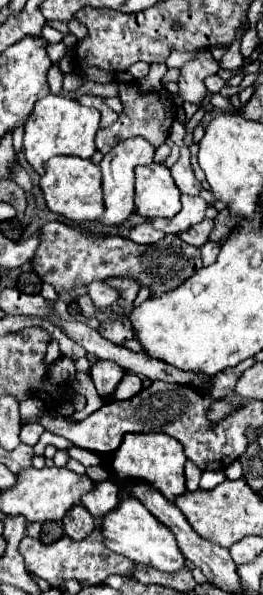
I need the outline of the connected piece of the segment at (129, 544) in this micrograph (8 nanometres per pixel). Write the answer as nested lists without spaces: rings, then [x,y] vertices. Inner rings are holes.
[[[123,496],[119,506],[101,520],[101,528],[105,534],[107,548],[127,556],[137,564],[147,564],[151,568],[157,568],[161,572],[171,572],[171,574],[185,568],[187,558],[181,554],[171,530],[165,524],[157,522],[157,518],[153,518],[153,514],[149,514],[149,510],[141,506],[141,502],[137,502],[137,498],[133,496]]]

